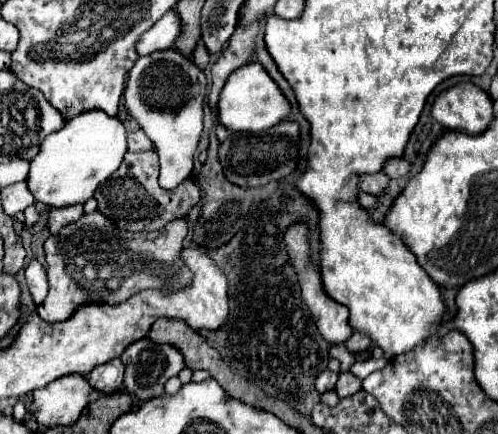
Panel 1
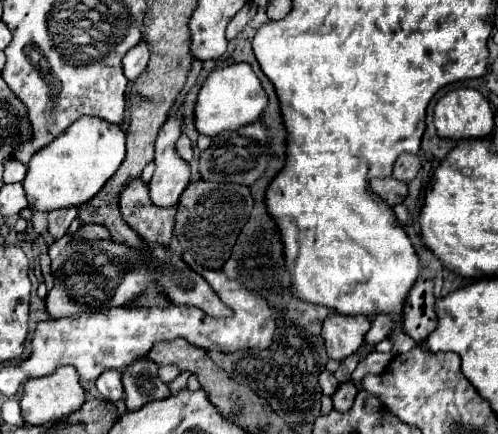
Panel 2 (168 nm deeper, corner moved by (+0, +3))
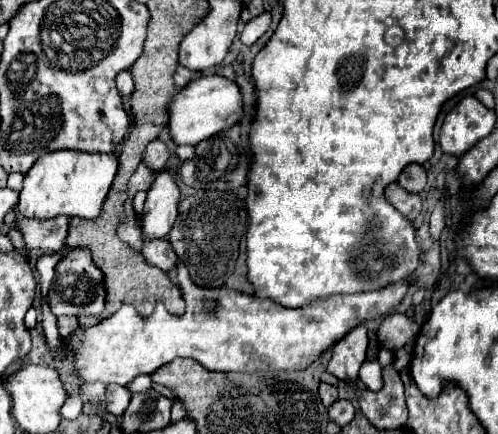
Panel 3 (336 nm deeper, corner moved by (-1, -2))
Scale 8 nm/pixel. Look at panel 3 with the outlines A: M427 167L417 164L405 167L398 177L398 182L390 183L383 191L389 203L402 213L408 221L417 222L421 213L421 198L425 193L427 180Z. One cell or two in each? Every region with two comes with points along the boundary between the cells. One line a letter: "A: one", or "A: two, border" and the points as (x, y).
A: two, border (397, 182), (406, 190), (422, 195)

